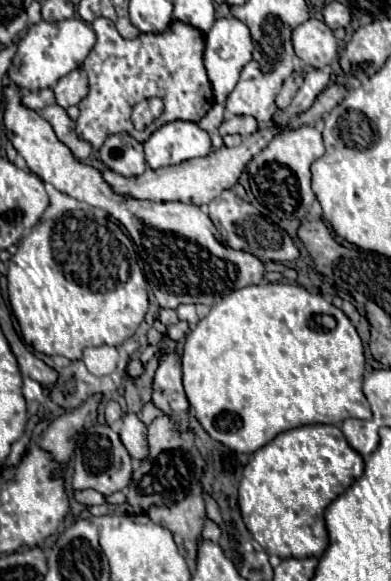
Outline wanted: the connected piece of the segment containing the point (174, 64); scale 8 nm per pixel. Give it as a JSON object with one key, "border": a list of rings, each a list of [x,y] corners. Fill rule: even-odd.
{"border":[[[95,19],[91,23],[91,29],[95,31],[97,35],[97,43],[95,47],[91,49],[91,53],[87,55],[85,63],[83,63],[83,69],[87,69],[87,75],[89,75],[89,95],[79,103],[79,119],[75,121],[75,133],[79,135],[79,139],[83,141],[89,141],[93,151],[99,151],[101,145],[105,143],[105,139],[113,133],[129,133],[131,137],[135,137],[139,143],[145,143],[151,133],[155,129],[159,129],[161,125],[169,123],[169,121],[193,121],[197,123],[213,105],[213,89],[211,89],[211,81],[207,79],[207,71],[205,71],[205,79],[203,79],[203,49],[205,49],[205,35],[187,25],[187,23],[181,23],[181,21],[173,21],[169,25],[167,31],[163,33],[143,33],[135,39],[123,39],[119,35],[119,31],[115,29],[113,21],[109,19]],[[149,97],[159,97],[165,105],[165,111],[163,115],[153,123],[149,125],[145,131],[137,131],[131,123],[131,109],[133,105],[137,105],[139,101],[143,99],[149,99]]]}

